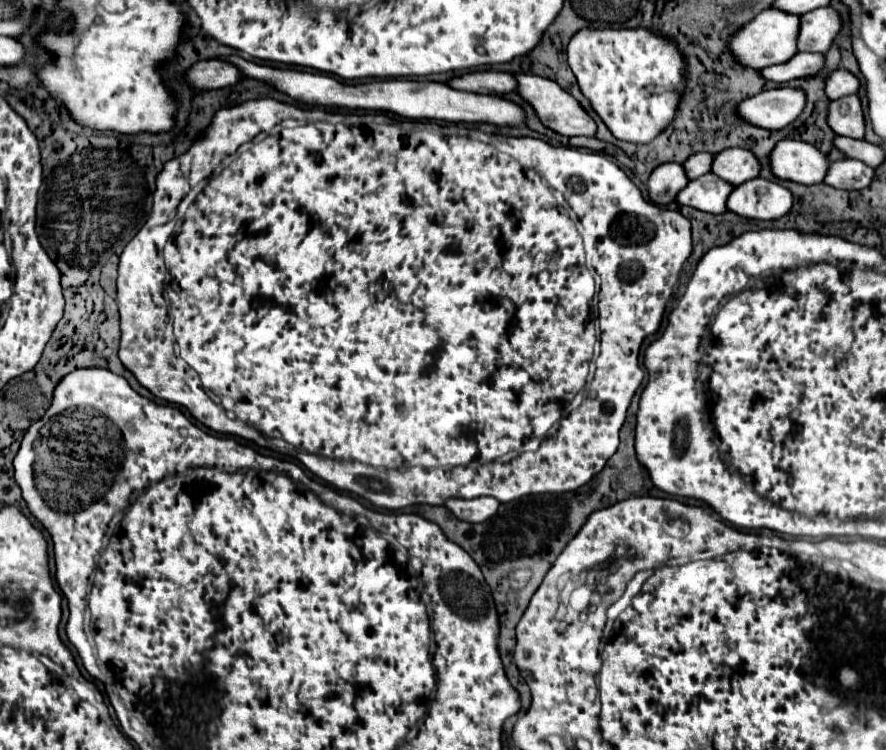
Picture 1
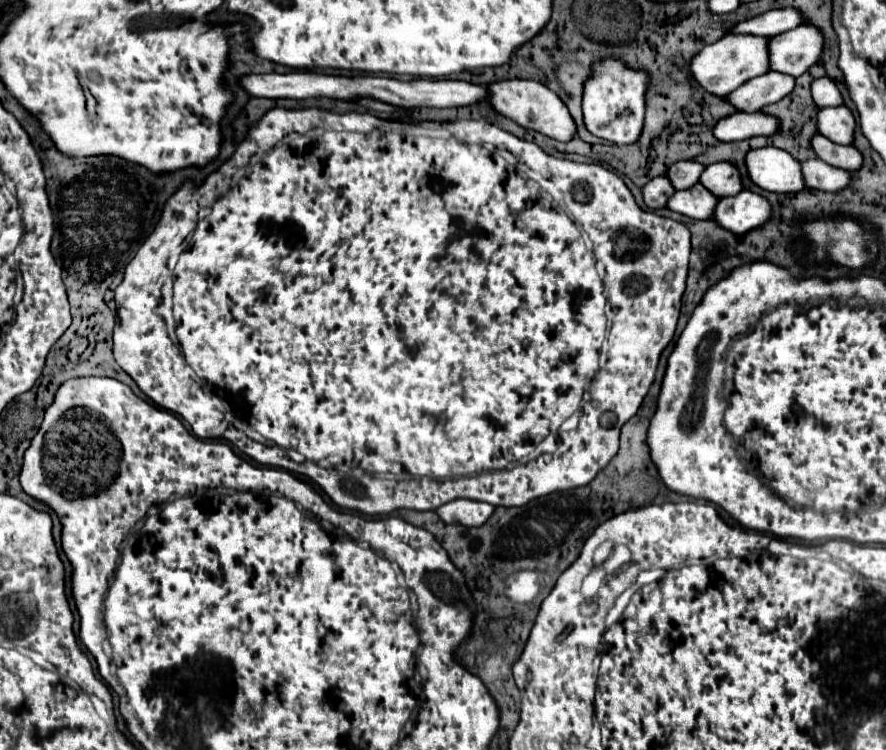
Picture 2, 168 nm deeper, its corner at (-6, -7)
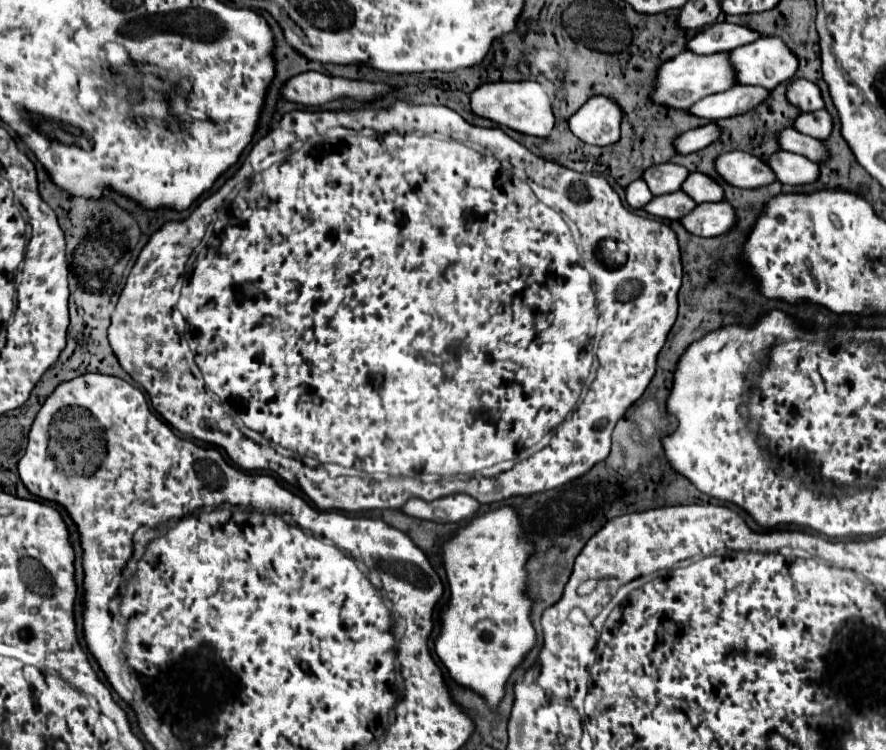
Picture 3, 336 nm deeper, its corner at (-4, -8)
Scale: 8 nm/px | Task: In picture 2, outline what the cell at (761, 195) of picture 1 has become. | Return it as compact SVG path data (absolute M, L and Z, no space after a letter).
M742 190L736 196L720 198L714 220L734 234L746 234L754 228L764 226L764 220L768 220L768 212L772 212L772 206L764 196Z

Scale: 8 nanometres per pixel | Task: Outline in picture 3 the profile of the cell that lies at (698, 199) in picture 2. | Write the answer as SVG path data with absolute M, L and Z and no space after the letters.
M668 193L668 195L660 195L654 197L648 205L644 205L642 209L648 215L654 217L662 217L662 219L680 219L682 215L688 215L692 209L696 207L696 203L686 195L686 193Z

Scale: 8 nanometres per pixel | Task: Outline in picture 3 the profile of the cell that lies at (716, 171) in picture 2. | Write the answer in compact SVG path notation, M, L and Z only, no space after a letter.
M690 173L682 183L682 191L696 203L716 203L722 201L722 187L704 173Z

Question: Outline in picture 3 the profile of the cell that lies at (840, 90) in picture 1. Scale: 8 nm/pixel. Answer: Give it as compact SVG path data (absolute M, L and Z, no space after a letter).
M792 79L786 89L786 97L790 105L798 107L800 111L818 111L824 107L820 89L808 79Z

